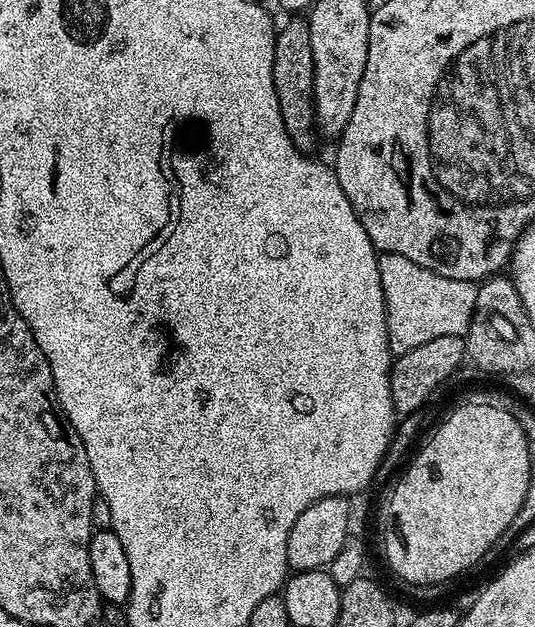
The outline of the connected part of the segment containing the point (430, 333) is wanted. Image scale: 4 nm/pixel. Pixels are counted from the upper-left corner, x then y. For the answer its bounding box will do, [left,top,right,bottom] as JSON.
[378,252,479,356]

